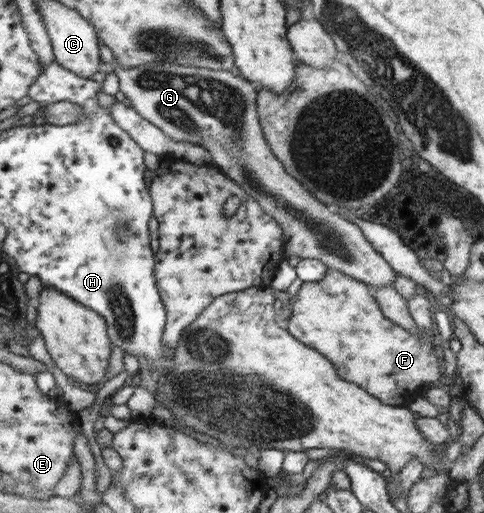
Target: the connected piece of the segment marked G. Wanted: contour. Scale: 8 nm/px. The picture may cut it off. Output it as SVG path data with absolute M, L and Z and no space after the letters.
M161 61L144 64L137 68L114 67L115 76L119 80L119 91L129 100L133 110L145 121L155 125L163 135L178 142L192 142L204 147L211 156L212 163L223 174L230 178L241 189L252 197L279 225L284 229L286 237L285 259L299 257L299 259L315 258L331 268L366 286L380 288L393 286L394 275L392 266L381 259L382 254L371 249L371 242L361 233L359 226L345 218L337 217L335 212L329 213L323 202L291 177L281 165L280 160L267 144L263 131L260 129L259 115L256 113L256 95L258 89L252 83L241 79L233 71L203 69L199 67L179 66Z

